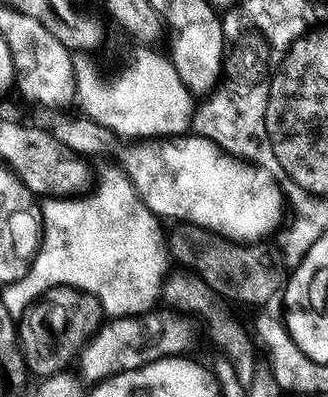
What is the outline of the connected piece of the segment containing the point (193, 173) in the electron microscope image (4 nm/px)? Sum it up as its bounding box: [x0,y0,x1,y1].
[116,134,285,243]

